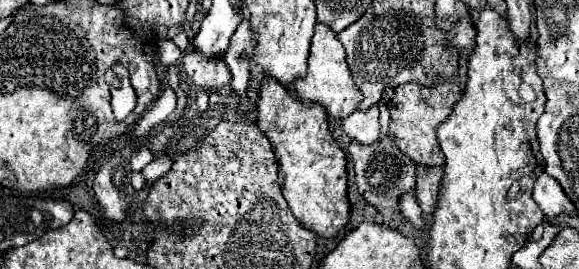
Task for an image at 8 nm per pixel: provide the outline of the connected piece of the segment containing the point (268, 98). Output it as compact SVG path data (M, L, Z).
M266 77L260 85L260 101L256 103L256 125L272 145L278 161L280 187L294 217L302 227L320 237L336 237L350 221L350 203L346 197L346 155L328 129L324 107L300 101L278 81Z

